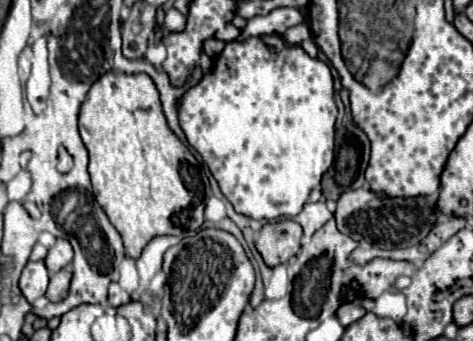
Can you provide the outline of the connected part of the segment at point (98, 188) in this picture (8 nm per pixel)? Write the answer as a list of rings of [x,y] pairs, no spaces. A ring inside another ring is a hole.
[[[105,72],[81,104],[79,134],[89,150],[95,200],[121,234],[131,258],[139,258],[153,236],[187,236],[201,228],[209,180],[165,124],[157,86],[149,76]]]

